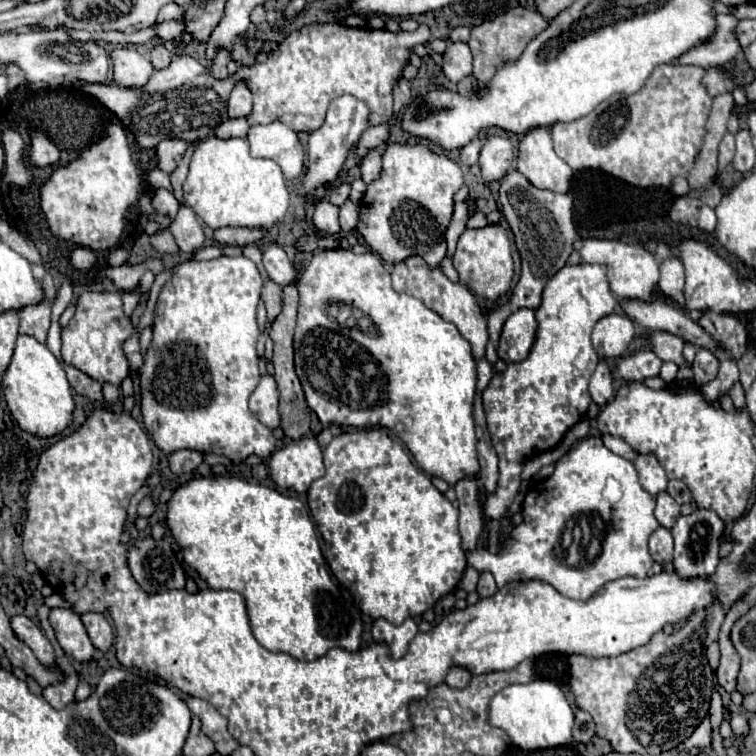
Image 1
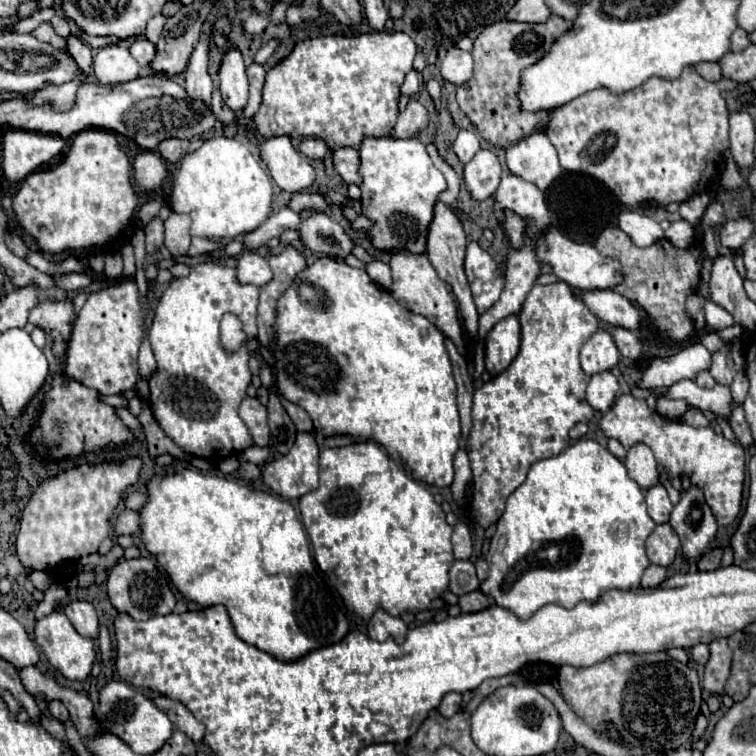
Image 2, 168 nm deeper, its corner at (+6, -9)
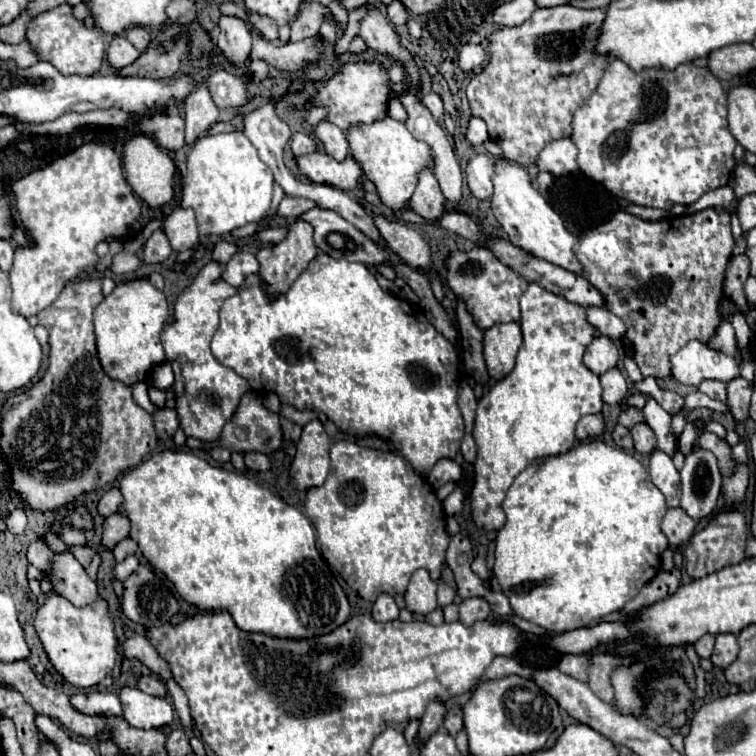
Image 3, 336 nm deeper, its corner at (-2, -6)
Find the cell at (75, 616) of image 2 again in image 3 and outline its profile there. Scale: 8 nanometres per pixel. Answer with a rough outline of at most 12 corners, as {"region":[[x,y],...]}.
{"region":[[56,554],[44,578],[78,608],[98,600],[96,582],[72,554]]}

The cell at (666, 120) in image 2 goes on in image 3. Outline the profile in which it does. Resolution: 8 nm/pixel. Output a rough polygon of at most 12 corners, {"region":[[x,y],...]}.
{"region":[[612,60],[574,112],[578,168],[690,206],[726,186],[720,80]]}

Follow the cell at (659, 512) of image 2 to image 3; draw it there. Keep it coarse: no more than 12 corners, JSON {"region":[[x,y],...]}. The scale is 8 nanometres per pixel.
{"region":[[650,454],[650,478],[666,506],[680,504],[680,474],[672,458]]}

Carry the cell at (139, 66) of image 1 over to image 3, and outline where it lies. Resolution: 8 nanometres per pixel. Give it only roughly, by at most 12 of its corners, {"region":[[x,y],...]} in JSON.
{"region":[[124,36],[112,38],[108,62],[116,72],[140,52]]}

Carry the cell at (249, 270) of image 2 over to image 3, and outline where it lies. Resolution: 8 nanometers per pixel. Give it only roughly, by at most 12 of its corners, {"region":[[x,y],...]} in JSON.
{"region":[[238,252],[226,264],[224,280],[240,288],[260,274],[250,252]]}

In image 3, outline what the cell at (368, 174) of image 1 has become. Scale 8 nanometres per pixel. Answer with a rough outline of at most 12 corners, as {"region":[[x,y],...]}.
{"region":[[322,120],[316,136],[328,156],[344,162],[350,156],[348,138],[340,128]]}

